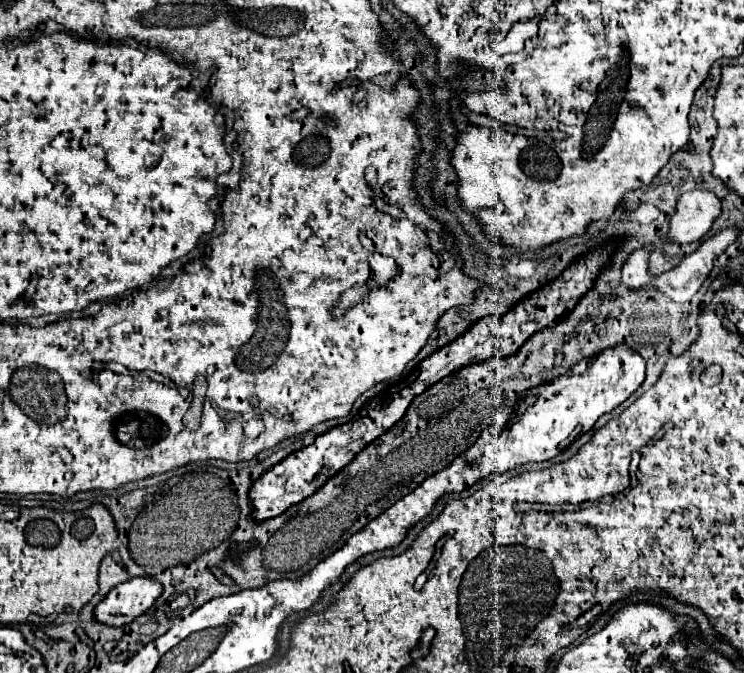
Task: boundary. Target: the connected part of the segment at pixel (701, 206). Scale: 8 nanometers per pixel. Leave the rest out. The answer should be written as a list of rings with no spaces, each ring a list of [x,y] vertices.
[[[689,191],[677,201],[677,211],[669,221],[665,243],[695,243],[709,229],[721,213],[721,203],[711,191]]]

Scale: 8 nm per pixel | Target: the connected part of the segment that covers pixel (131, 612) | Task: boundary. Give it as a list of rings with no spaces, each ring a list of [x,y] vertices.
[[[133,577],[109,591],[95,607],[95,617],[101,623],[121,627],[143,615],[163,593],[163,585],[151,577]]]

